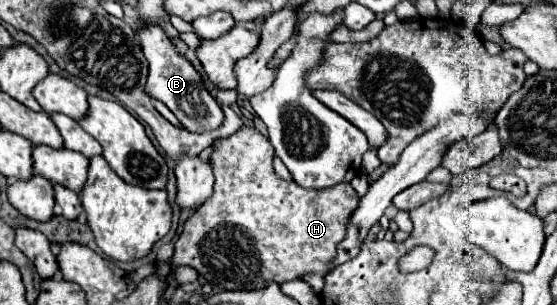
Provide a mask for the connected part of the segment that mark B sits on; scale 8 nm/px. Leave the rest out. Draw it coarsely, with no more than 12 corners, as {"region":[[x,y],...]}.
{"region":[[159,24],[137,34],[149,62],[149,96],[185,130],[225,118],[193,64]]}

